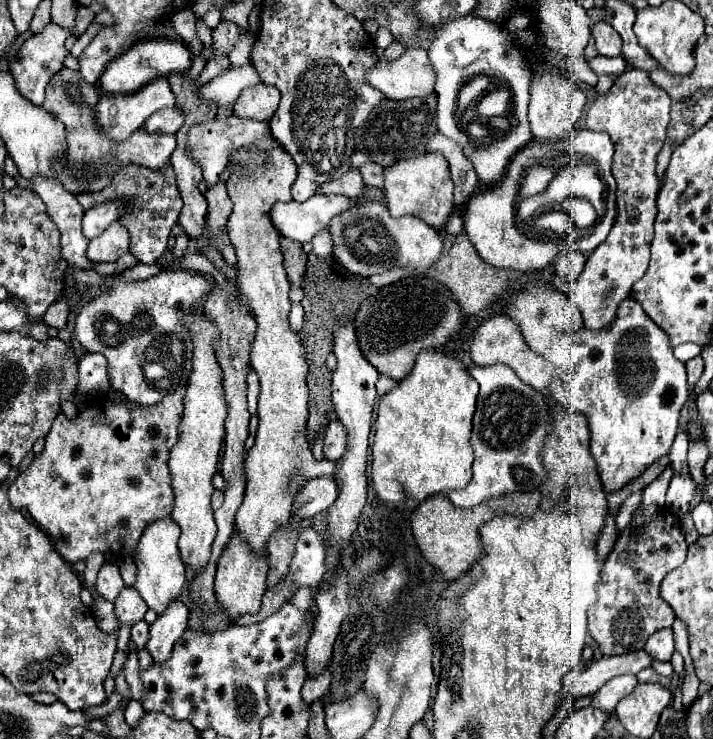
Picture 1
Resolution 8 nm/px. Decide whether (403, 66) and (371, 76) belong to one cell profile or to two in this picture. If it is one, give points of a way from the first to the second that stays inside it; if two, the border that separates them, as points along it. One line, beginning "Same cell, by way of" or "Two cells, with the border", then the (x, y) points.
Same cell, by way of (387, 76)

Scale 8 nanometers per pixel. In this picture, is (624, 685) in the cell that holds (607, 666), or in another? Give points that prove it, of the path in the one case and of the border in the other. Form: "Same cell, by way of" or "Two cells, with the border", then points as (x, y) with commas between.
Two cells, with the border (594, 694), (614, 677), (627, 674), (637, 676)

